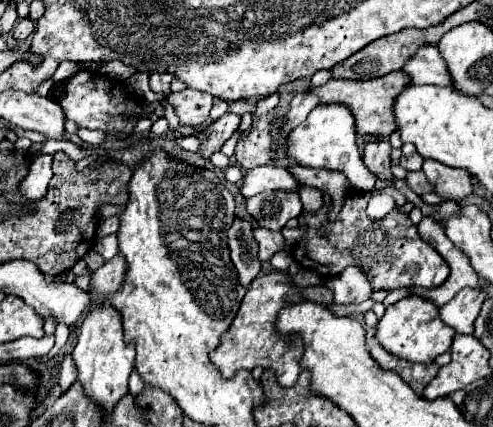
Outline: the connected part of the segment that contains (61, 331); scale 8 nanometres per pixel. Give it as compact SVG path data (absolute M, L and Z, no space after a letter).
M59 323L56 327L55 335L55 344L50 353L44 357L38 357L37 360L40 362L48 362L50 359L54 358L59 351L66 344L70 336L70 328L64 323Z

